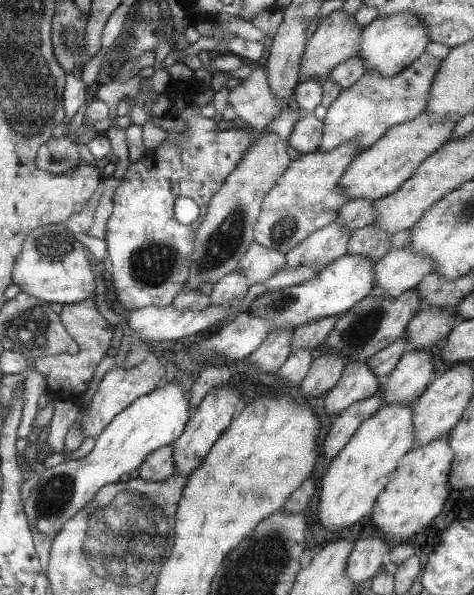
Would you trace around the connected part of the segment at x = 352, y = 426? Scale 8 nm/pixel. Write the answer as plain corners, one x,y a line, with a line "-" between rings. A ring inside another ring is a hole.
378,389
376,393
362,399
358,403
352,403
348,409
344,409
336,417
336,420
330,426
330,430
326,435
324,446
324,459
331,461
339,451
350,441
350,438
358,431
358,427
363,421
370,419
372,415
376,415
376,411
381,407
382,391

